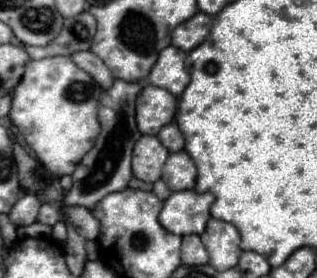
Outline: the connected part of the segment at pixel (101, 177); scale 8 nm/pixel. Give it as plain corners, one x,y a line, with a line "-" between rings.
115,78
111,88
103,92
103,100
99,104
99,124
101,134
97,136
93,148
85,154
83,162
79,162
73,174
73,188
65,192
65,204
69,206
87,206
89,210
107,194
115,190
127,188
131,180
131,152
135,142
141,138
135,124
135,100
141,94
143,86
139,82
127,82

